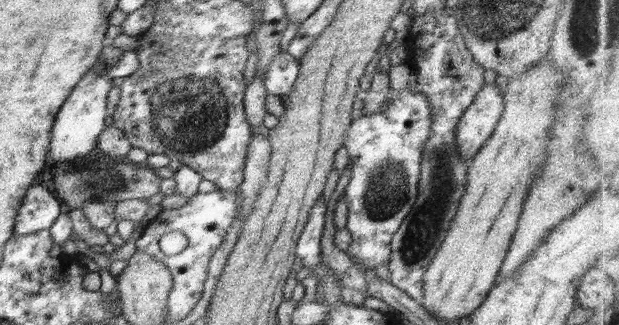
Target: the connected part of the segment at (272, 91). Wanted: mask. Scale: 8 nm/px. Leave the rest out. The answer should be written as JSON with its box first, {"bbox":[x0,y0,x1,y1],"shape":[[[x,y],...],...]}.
{"bbox":[264,52,300,98],"shape":[[[289,52],[279,53],[268,64],[264,75],[265,91],[267,95],[275,95],[284,98],[293,89],[298,77],[300,61]]]}

